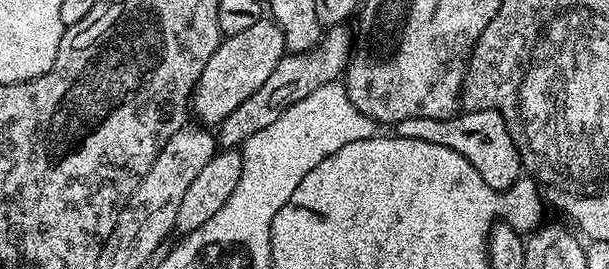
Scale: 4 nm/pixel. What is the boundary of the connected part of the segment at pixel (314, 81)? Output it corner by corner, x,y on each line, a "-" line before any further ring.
344,26
329,28
309,52
294,52
280,59
278,66
274,66
274,74
270,74
270,78
262,82
261,88
254,90
254,94
250,94
250,98
246,98
242,106
236,107
231,114
226,114
226,118
218,126
219,147
224,150
239,149
252,135
277,122
288,107
309,98
320,86
339,81
347,73
348,61
352,59
354,51
354,36
348,30

